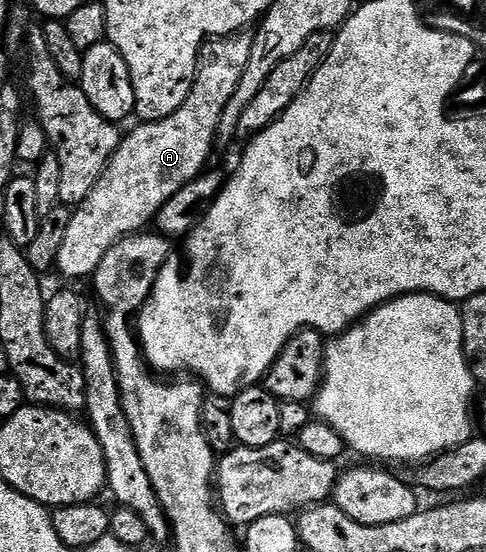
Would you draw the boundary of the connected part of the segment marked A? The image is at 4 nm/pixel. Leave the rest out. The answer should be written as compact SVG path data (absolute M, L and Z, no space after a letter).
M244 30L232 36L211 38L199 50L199 69L185 102L173 114L140 123L120 139L117 150L97 186L71 213L65 243L57 254L55 268L71 280L94 277L101 258L126 236L134 236L158 216L161 206L189 182L203 175L211 147L216 147L219 123L253 50L253 35Z

